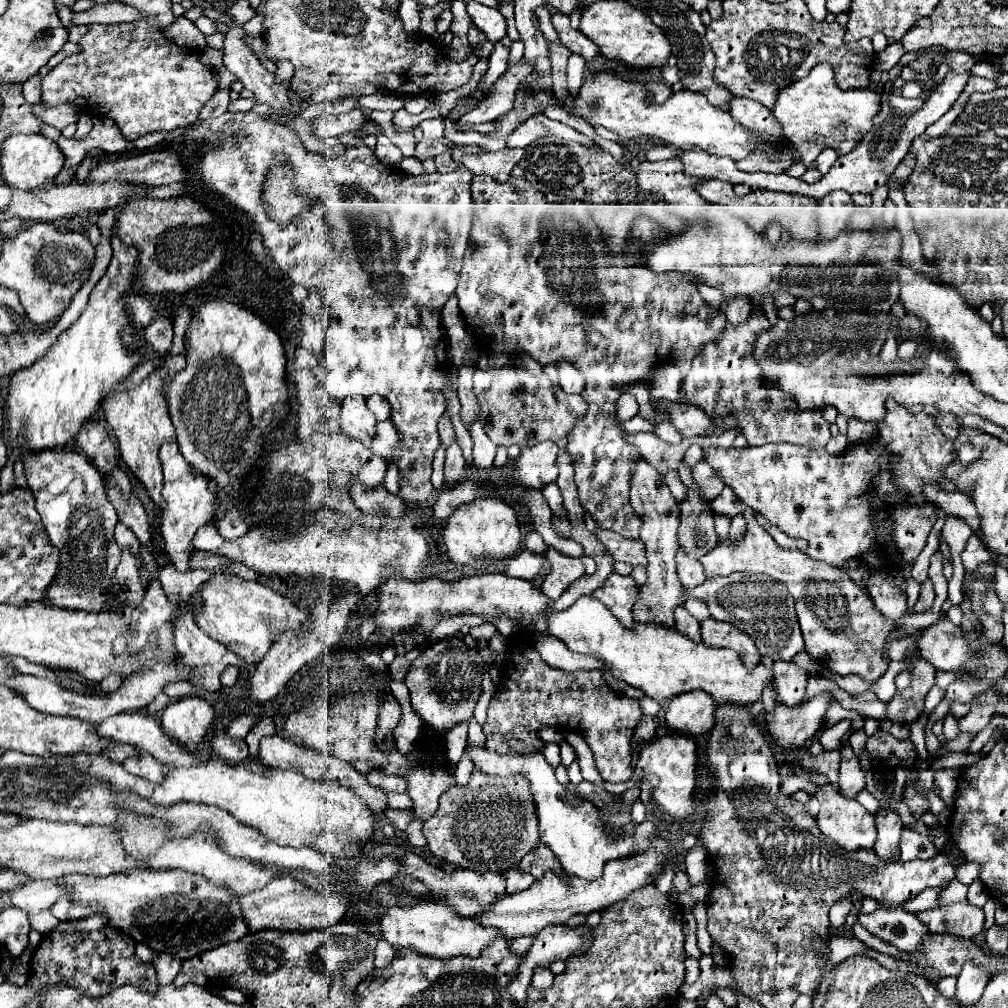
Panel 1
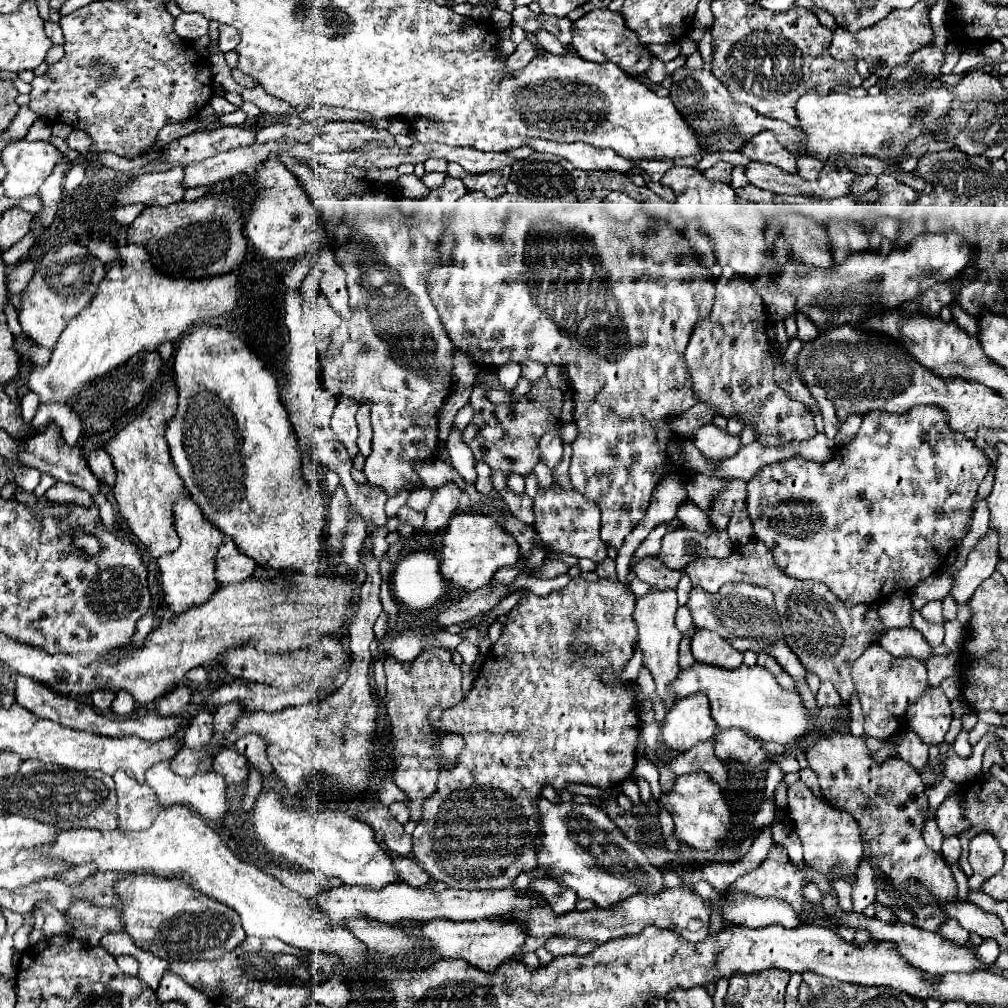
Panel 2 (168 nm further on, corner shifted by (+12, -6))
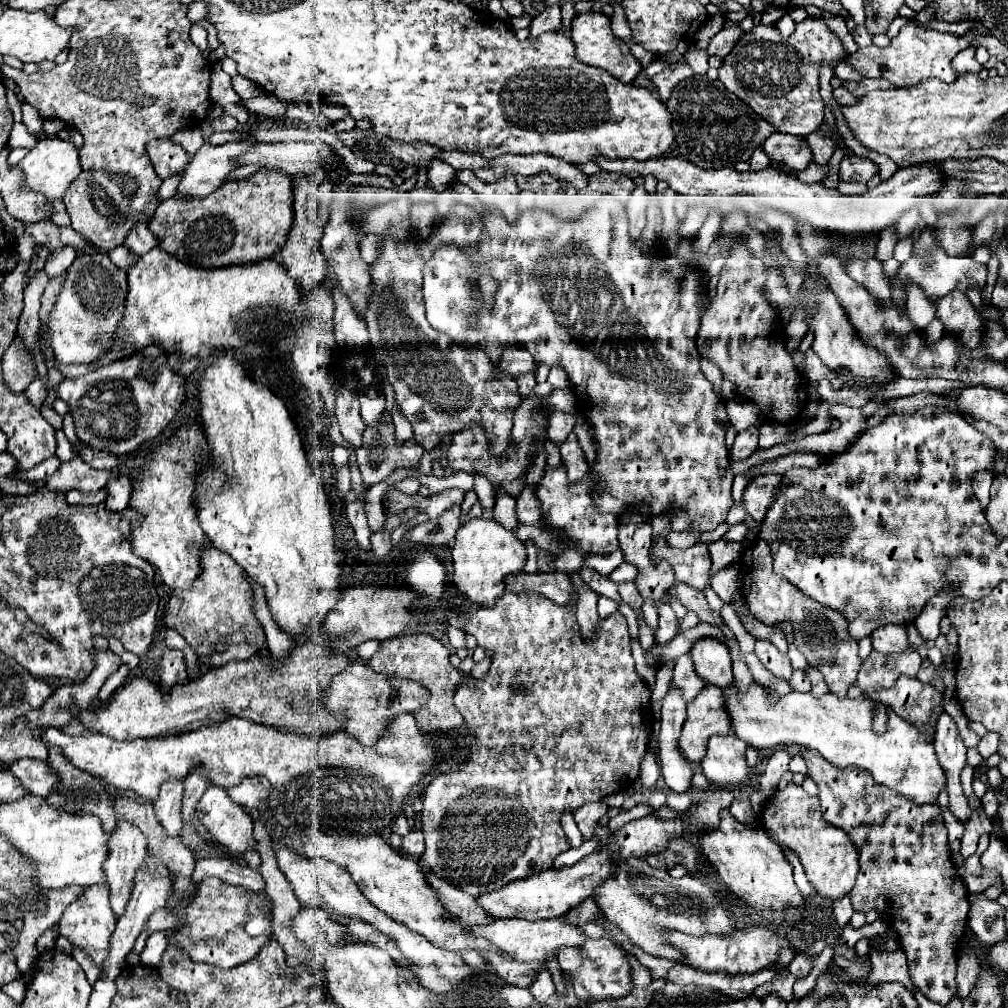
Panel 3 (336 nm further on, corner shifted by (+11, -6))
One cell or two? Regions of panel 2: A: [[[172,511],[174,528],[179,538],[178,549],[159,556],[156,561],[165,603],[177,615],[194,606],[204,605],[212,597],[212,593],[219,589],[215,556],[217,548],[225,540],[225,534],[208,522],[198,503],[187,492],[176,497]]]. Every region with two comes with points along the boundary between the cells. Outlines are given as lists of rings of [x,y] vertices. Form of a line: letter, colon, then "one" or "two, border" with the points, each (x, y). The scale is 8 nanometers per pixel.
A: one

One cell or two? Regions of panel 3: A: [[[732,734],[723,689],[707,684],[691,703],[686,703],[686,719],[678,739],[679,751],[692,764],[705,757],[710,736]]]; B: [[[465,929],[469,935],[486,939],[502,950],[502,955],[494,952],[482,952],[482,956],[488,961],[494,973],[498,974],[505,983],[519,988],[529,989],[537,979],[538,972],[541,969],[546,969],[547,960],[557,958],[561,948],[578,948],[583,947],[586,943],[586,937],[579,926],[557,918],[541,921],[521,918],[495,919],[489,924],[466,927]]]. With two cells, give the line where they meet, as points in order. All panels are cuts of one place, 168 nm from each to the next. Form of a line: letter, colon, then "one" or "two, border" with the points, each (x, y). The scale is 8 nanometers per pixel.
A: one
B: one

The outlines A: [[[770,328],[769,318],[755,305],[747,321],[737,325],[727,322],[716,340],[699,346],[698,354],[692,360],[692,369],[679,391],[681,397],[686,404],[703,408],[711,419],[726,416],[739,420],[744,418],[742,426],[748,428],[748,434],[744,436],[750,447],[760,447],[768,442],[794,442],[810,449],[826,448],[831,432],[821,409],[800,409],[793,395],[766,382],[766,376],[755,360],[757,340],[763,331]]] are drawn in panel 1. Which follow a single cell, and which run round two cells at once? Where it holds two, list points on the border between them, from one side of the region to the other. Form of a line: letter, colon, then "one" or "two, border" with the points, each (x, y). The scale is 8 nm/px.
A: one

